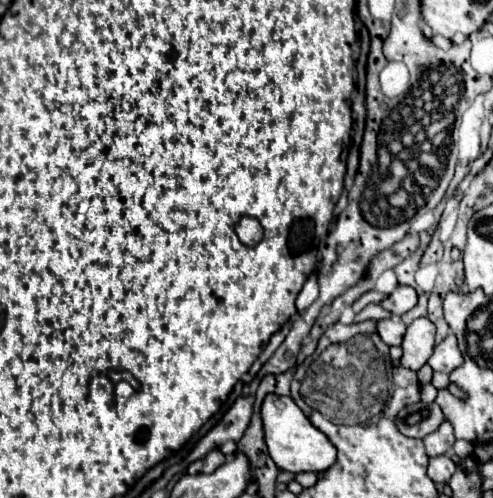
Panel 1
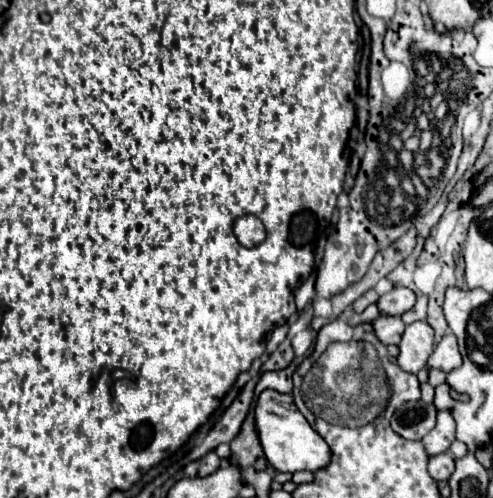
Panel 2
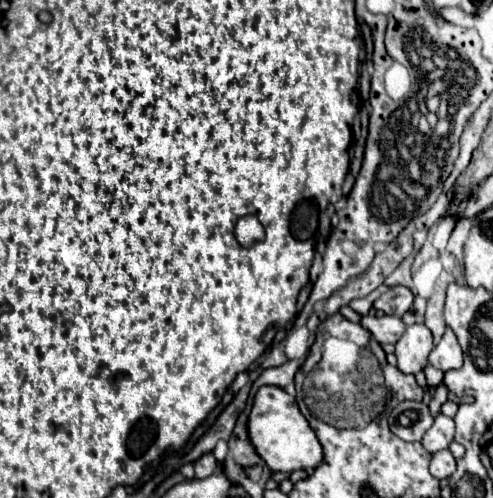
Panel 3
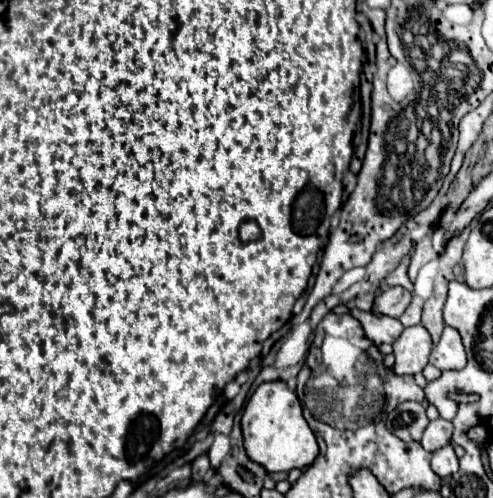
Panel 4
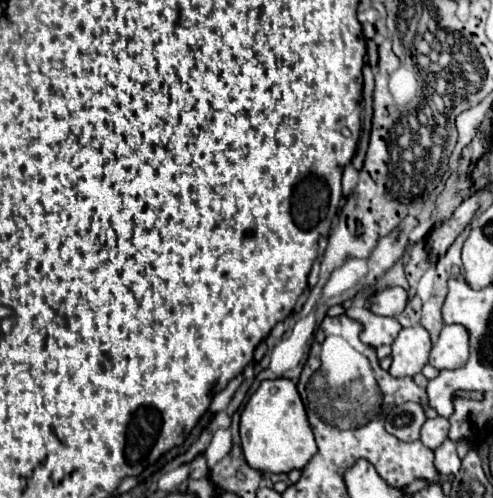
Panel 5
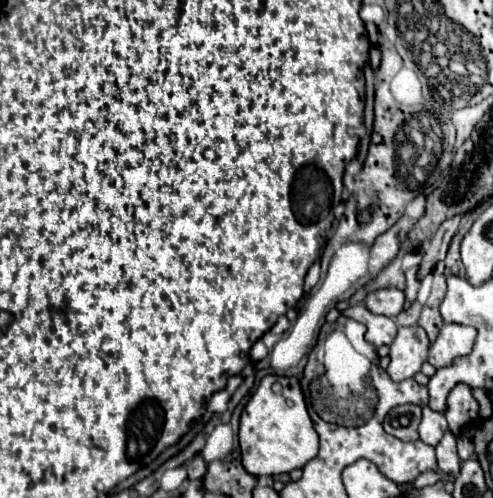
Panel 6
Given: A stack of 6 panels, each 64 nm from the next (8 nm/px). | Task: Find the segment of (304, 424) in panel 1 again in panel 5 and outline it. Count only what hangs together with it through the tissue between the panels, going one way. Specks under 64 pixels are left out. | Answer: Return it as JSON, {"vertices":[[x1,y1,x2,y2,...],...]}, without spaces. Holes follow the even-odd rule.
{"vertices":[[288,378,264,380,250,396,240,416,240,438,248,466,268,474,290,472,294,468,302,470,318,450,302,398,296,384],[272,388,278,390,272,392]]}

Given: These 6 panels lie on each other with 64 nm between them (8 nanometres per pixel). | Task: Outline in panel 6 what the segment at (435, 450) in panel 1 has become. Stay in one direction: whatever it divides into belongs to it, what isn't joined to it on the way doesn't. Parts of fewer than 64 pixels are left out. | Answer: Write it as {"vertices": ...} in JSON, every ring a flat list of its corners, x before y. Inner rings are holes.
{"vertices":[[428,406,422,408,422,422,420,422,420,440,430,444,430,446,436,446,442,438,442,434,446,432,448,424,446,424,446,418,442,412,436,412]]}

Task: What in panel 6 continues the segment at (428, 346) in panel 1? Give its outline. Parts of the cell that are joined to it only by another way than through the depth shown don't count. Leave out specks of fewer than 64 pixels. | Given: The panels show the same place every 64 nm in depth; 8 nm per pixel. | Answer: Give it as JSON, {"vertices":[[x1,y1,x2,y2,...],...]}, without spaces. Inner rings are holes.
{"vertices":[[420,326,400,328,394,342,390,344,390,366,388,376,394,382,412,378,420,372,420,366,428,358,428,336]]}

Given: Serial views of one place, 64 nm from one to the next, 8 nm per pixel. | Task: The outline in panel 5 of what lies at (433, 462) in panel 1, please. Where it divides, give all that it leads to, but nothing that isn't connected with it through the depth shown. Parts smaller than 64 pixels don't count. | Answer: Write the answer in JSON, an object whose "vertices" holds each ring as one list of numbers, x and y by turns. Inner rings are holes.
{"vertices":[[446,438,446,440,434,450,434,454,436,454,434,464,436,464,436,470,438,470,440,474,450,476,450,474,456,474,456,472,460,470,460,458,458,458,458,454,456,454,456,444,454,444,450,438]]}

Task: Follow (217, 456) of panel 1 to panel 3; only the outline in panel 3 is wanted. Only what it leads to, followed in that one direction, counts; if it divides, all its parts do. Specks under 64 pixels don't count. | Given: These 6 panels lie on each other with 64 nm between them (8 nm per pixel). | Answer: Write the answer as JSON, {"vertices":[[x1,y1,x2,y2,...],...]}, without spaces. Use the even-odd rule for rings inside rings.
{"vertices":[[204,454,194,462,194,470,196,470,196,478,208,478,218,470,218,462,214,460,212,454]]}

